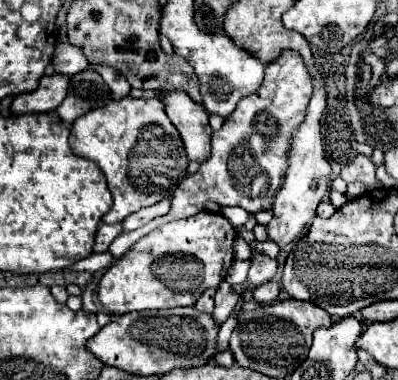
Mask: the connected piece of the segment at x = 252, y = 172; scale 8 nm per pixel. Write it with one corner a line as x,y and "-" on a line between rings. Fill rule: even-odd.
283,52
275,64
265,68
265,80
259,90
253,96
241,100
235,112
225,118
221,130
213,132
211,158
177,186
171,198
171,212
137,230
123,232
111,243
109,252
119,259
153,229
163,226
169,220
189,218
205,210
205,202
215,202
221,208
241,206
251,214
271,210
287,170
287,150
293,130
303,122
309,98
311,80
301,56
297,56
297,52

